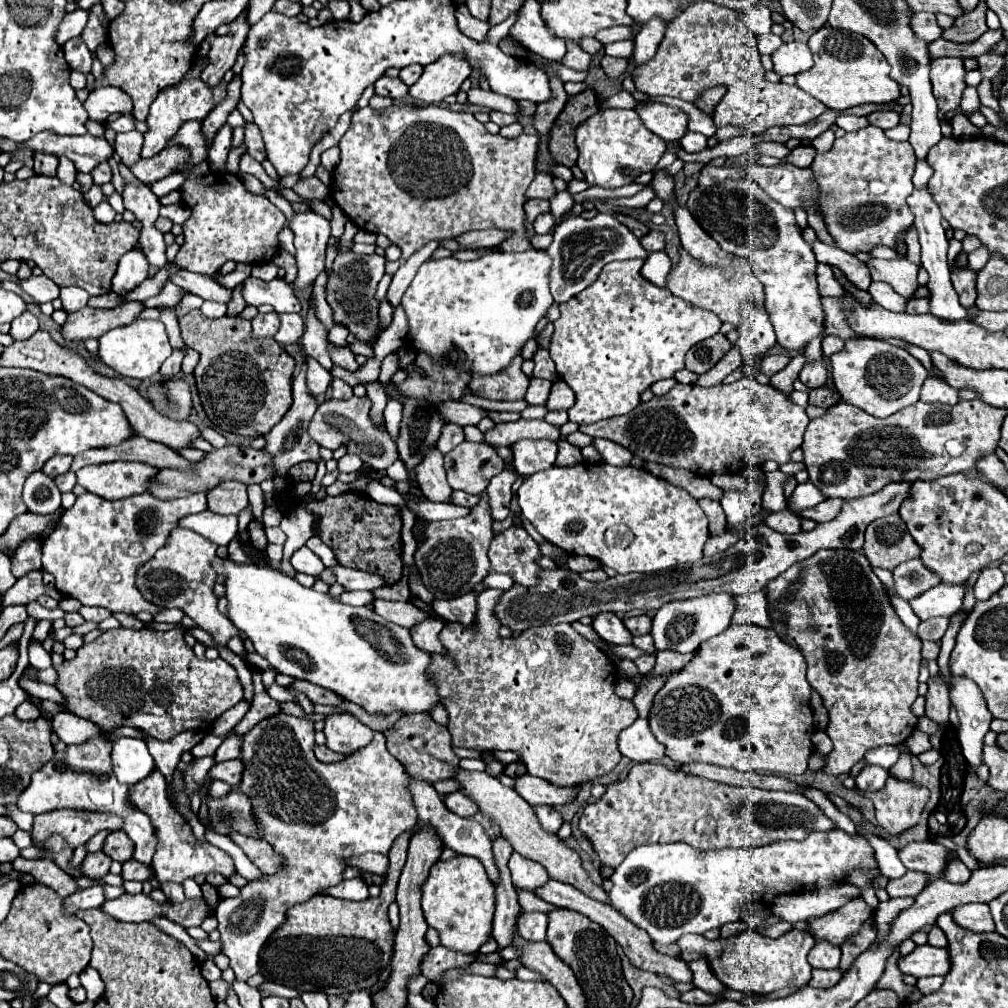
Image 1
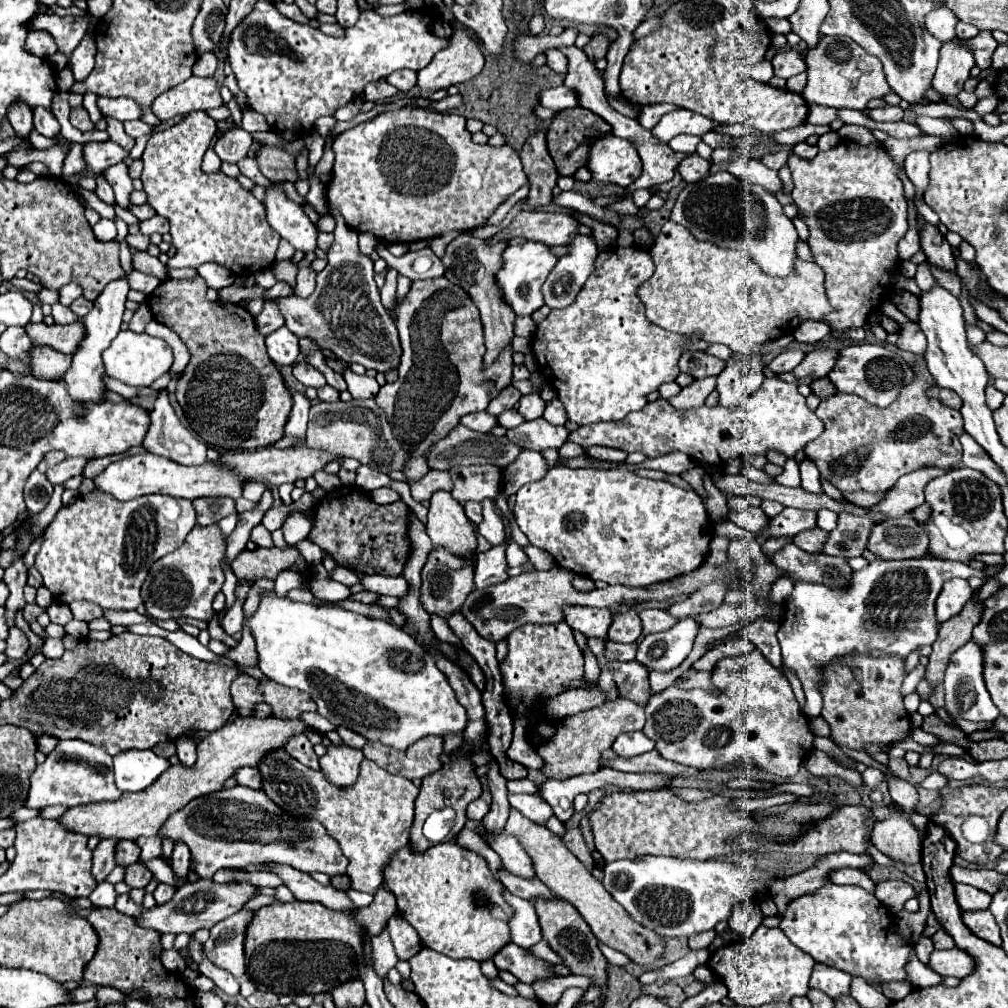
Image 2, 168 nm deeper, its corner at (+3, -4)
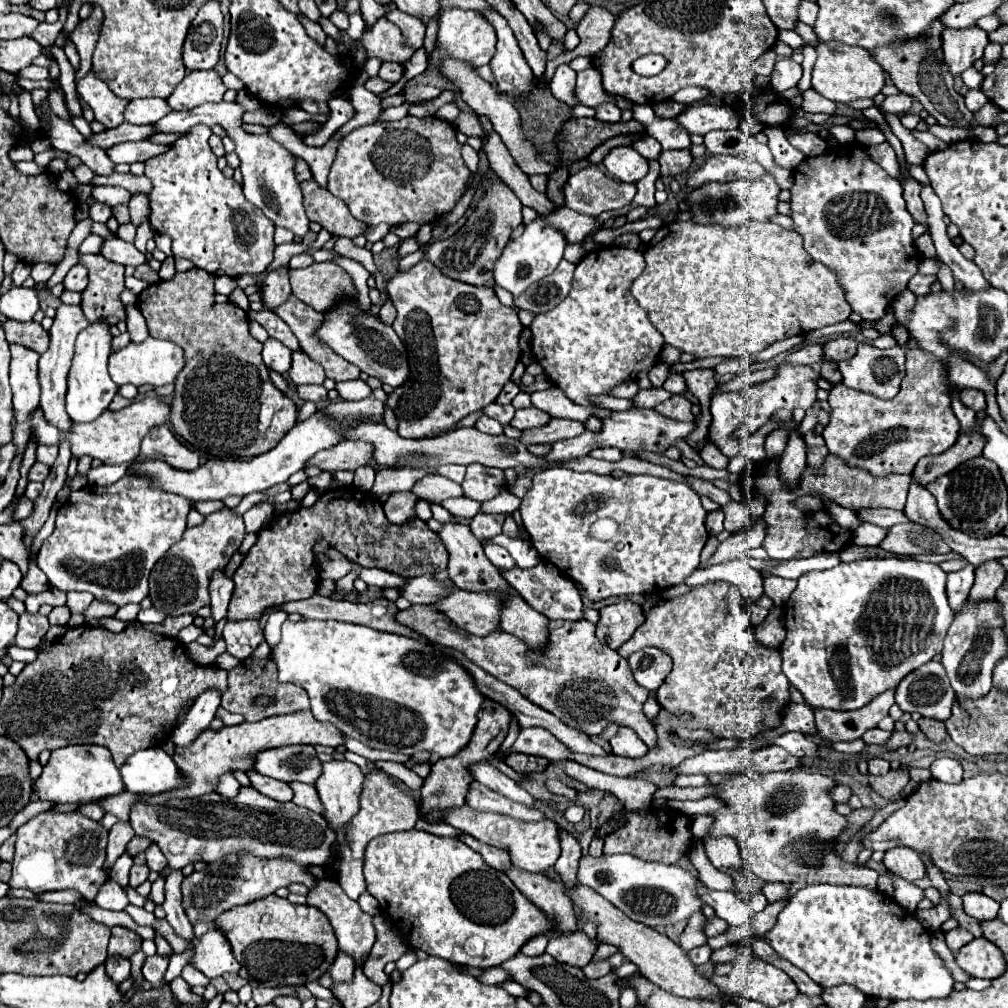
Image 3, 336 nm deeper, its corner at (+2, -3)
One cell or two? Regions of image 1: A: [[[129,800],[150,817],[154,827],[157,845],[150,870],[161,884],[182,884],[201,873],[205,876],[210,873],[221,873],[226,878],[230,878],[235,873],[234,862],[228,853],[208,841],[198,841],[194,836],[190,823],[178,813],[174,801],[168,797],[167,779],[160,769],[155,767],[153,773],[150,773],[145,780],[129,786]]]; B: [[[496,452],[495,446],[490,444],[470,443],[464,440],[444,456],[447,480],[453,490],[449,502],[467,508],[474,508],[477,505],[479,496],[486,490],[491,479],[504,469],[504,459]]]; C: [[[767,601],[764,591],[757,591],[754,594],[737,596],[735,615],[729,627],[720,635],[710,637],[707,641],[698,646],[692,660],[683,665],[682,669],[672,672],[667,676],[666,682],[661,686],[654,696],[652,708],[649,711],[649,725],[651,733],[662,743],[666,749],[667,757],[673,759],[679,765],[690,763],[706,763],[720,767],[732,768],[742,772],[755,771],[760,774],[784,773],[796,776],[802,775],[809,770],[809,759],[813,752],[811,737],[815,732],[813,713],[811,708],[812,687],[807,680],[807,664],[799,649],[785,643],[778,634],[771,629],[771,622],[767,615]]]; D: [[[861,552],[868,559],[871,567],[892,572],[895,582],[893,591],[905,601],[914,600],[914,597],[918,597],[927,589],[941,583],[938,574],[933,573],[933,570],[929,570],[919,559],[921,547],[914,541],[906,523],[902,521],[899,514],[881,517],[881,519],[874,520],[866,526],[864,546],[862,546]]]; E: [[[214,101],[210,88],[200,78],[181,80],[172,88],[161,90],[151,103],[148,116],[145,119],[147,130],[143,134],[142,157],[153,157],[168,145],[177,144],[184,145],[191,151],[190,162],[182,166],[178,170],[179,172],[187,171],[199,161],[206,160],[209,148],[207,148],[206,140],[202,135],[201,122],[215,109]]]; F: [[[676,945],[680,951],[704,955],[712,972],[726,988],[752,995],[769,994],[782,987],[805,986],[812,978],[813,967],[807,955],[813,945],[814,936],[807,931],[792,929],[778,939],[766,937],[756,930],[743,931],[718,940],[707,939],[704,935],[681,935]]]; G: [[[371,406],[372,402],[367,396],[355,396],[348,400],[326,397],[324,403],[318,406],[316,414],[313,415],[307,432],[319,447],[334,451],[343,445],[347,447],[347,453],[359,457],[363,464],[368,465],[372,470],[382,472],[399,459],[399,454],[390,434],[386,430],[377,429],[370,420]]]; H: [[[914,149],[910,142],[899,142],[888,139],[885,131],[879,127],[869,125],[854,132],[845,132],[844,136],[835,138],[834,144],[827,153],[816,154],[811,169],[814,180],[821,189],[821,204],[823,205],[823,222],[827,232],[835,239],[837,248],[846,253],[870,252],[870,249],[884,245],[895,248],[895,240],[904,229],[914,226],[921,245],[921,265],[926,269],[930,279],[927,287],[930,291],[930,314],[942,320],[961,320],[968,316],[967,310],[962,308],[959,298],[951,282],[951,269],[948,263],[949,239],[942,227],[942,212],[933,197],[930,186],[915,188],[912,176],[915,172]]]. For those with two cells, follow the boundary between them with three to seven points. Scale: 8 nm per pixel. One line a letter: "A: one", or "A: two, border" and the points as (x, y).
A: one
B: two, border (453, 490), (464, 490), (478, 496)
C: two, border (731, 624), (749, 623), (770, 628)
D: two, border (918, 558), (904, 560), (891, 571)
E: two, border (200, 122), (198, 120), (186, 120), (173, 135), (171, 143)
F: one
G: one
H: two, border (915, 188), (906, 198), (906, 204), (913, 215), (913, 225)

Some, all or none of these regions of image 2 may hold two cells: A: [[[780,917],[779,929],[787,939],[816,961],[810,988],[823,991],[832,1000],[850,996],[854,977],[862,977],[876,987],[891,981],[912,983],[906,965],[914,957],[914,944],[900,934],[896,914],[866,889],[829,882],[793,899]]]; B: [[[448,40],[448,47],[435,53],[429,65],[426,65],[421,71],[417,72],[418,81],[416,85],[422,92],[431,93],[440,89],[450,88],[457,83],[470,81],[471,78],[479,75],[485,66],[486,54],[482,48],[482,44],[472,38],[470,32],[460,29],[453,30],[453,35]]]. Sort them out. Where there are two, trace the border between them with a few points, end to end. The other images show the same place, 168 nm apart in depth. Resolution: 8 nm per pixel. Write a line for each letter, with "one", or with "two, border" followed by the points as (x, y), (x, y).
A: two, border (816, 964), (821, 963), (839, 968), (852, 977)
B: one

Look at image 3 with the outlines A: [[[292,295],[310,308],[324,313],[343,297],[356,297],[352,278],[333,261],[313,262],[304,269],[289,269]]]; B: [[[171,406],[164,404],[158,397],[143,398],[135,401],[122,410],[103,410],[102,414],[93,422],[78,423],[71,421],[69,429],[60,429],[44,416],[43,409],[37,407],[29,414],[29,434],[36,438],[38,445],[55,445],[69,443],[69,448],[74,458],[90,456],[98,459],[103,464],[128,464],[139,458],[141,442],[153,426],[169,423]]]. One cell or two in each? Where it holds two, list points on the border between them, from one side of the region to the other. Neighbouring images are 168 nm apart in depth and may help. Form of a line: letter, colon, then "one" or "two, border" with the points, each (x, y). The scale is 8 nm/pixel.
A: one
B: one

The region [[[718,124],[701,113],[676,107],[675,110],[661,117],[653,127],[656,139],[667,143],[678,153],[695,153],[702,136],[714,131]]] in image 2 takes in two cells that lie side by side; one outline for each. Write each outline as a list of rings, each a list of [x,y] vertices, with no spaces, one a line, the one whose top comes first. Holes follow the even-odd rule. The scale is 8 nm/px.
[[[676,107],[675,110],[661,117],[652,132],[656,139],[668,143],[673,137],[681,134],[691,134],[702,138],[705,133],[714,131],[717,126],[718,124],[710,117]]]
[[[681,134],[673,137],[673,139],[668,141],[667,145],[678,153],[690,154],[696,152],[697,144],[701,141],[702,138],[699,138],[696,135]]]

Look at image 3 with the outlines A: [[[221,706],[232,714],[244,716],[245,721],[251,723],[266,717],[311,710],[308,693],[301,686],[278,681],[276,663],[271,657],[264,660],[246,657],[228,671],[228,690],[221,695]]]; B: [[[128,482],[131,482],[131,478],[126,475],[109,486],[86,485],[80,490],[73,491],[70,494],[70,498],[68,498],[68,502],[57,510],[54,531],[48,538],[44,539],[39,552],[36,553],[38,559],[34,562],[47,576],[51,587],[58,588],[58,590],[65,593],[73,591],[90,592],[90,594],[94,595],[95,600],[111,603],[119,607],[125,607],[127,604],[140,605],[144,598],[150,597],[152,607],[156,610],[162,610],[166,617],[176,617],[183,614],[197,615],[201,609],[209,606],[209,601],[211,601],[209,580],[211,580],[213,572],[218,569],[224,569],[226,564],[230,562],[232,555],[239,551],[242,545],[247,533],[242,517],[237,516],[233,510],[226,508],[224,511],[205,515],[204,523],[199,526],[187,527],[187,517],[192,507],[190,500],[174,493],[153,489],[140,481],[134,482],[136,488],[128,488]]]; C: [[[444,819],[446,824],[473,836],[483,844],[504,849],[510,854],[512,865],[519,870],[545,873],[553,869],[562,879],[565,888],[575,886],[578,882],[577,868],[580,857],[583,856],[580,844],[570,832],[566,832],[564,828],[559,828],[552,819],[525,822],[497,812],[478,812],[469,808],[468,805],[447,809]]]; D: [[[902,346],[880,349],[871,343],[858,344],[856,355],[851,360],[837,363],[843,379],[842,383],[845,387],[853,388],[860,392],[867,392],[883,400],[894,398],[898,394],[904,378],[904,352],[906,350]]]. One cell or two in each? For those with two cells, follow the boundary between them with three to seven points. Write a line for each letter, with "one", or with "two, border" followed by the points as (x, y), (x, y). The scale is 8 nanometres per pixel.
A: one
B: two, border (187, 527), (183, 531), (181, 538), (151, 568), (148, 577), (149, 596)
C: two, border (559, 828), (560, 853), (553, 864), (553, 868)
D: one

